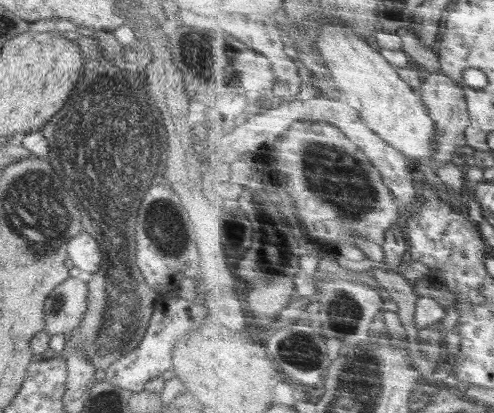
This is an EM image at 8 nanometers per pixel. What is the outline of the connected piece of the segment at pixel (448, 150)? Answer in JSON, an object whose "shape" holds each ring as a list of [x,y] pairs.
{"shape":[[[445,71],[430,73],[421,91],[422,99],[430,108],[430,114],[438,123],[438,153],[431,159],[430,169],[439,169],[455,159],[455,153],[468,145],[467,132],[472,122],[468,99],[464,87],[457,79],[447,75]]]}

